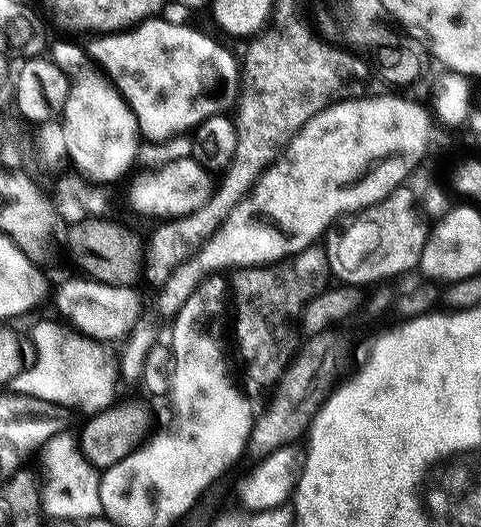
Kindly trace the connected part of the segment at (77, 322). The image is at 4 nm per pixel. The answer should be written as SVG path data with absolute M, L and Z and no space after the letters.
M86 276L78 277L60 284L55 298L60 314L58 317L70 323L79 333L96 338L98 342L111 344L114 338L126 339L141 322L138 289L135 286L105 284Z

